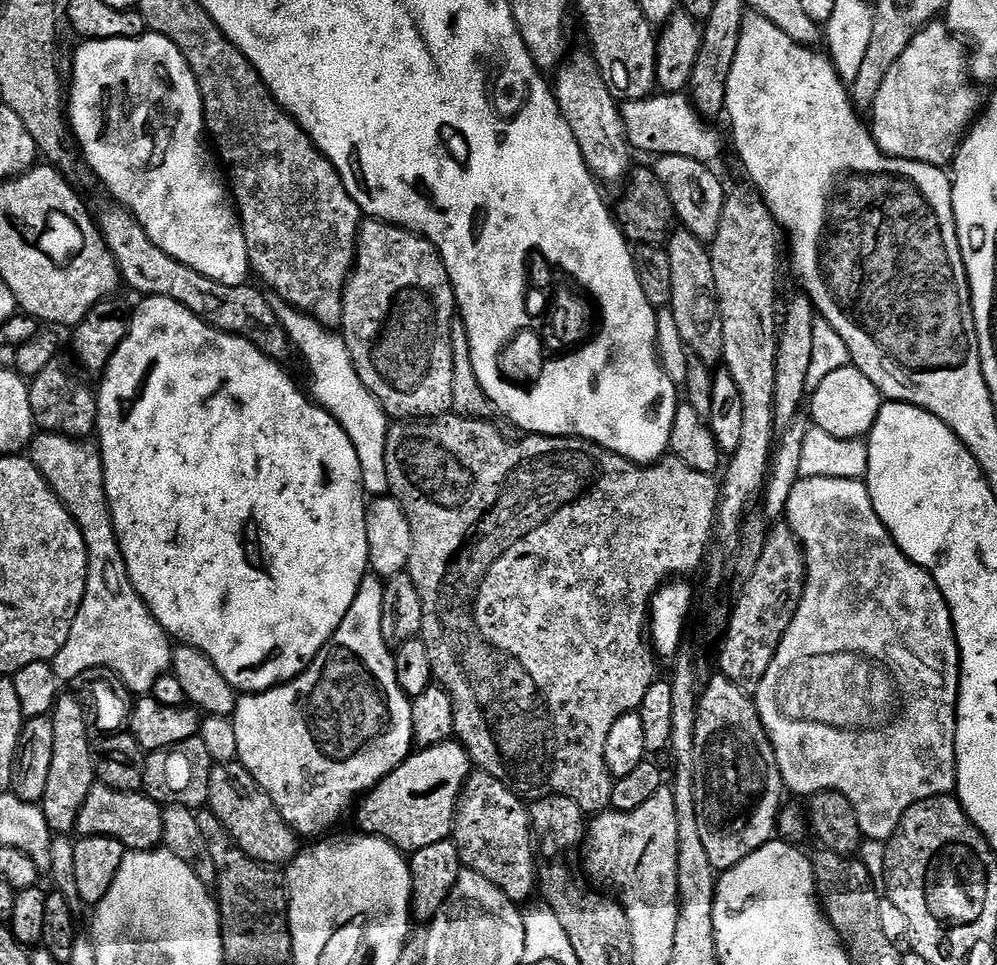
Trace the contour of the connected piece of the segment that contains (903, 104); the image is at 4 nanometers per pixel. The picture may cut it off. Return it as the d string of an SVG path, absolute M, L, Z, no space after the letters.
M947 23L925 24L910 46L902 50L902 58L890 66L890 74L878 90L874 115L901 124L912 143L911 155L924 164L944 166L947 160L955 161L966 133L981 115L981 89L972 79L970 56L963 47L950 35Z

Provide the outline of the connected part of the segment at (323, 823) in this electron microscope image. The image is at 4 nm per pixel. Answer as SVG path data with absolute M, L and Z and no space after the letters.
M375 574L365 575L364 580L358 586L358 594L354 598L354 602L350 606L350 610L346 614L346 618L342 618L342 622L338 626L336 635L333 636L332 639L328 641L328 645L316 655L312 665L310 665L310 667L306 671L304 671L301 676L296 677L295 680L288 681L287 684L280 684L277 686L277 688L269 688L267 692L261 692L259 694L241 695L236 702L236 711L233 712L230 717L231 724L234 728L235 737L237 739L237 757L239 763L243 764L244 769L247 770L247 772L249 772L250 775L256 779L256 781L258 782L258 786L262 786L262 790L266 790L266 794L272 799L272 801L274 802L274 806L280 809L282 818L290 825L290 827L292 827L292 829L294 829L297 837L304 838L304 836L316 836L312 838L320 838L323 837L325 834L331 833L328 831L330 831L331 828L334 827L335 824L343 818L344 811L346 811L348 807L350 807L349 809L353 807L354 801L357 798L363 797L365 794L371 792L377 784L383 783L384 779L386 779L387 776L390 775L390 773L395 771L395 769L399 767L399 765L403 763L404 760L408 759L408 757L411 756L414 751L414 714L412 713L413 697L411 695L407 696L407 694L404 693L403 686L400 685L400 676L398 673L396 673L396 660L394 657L392 657L391 650L388 649L387 638L384 637L384 620L386 624L386 592L384 596L384 584L385 581Z

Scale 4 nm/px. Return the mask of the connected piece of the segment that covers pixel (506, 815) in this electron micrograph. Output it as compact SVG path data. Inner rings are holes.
M481 771L469 775L456 810L454 825L454 843L460 851L461 865L486 877L510 899L523 902L531 898L536 886L538 888L532 840L534 844L529 805L497 776Z

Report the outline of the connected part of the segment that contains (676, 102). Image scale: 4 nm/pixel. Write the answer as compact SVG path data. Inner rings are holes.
M663 93L641 100L623 101L620 107L628 142L637 152L654 154L655 157L690 157L703 164L714 164L722 152L719 132L706 125L695 105L685 93Z

